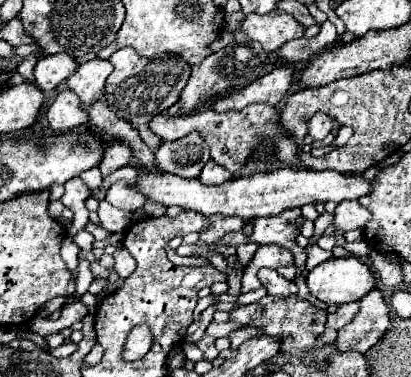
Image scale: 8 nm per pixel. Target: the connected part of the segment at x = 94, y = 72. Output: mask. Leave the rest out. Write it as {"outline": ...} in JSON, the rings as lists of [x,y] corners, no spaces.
{"outline":[[[93,58],[93,60],[77,66],[77,72],[73,72],[73,76],[69,76],[67,86],[69,86],[69,90],[73,90],[79,96],[81,106],[89,108],[89,104],[93,104],[93,100],[99,100],[103,96],[105,80],[111,72],[113,72],[113,66],[109,60]]]}

